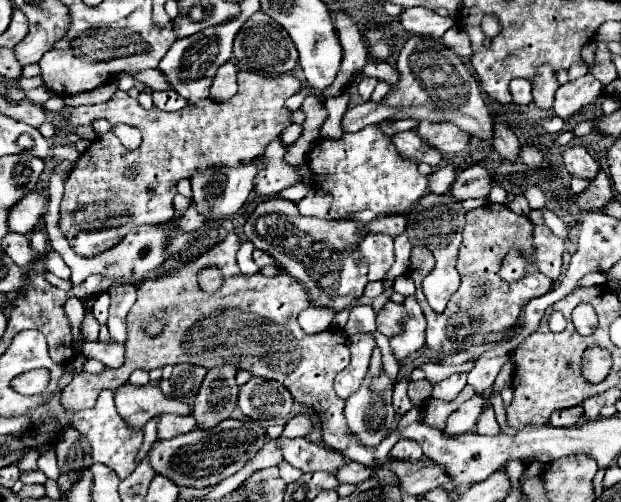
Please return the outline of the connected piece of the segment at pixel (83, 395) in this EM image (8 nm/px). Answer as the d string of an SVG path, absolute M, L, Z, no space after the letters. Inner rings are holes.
M228 233L222 243L218 243L208 253L200 255L198 259L182 265L178 271L164 273L162 277L156 277L156 279L146 279L142 285L138 285L138 299L126 317L128 337L124 341L124 347L126 347L124 365L118 369L106 369L102 373L86 373L86 371L76 373L76 377L70 381L70 385L66 385L62 391L64 407L66 409L94 407L98 393L102 389L120 387L124 381L128 381L128 377L134 369L150 371L156 367L164 367L166 363L170 363L170 365L190 363L190 365L202 365L202 367L210 369L216 365L232 363L238 369L248 369L256 377L280 381L292 393L294 401L310 405L312 409L316 409L320 413L322 439L328 447L344 453L350 461L358 461L362 465L368 465L368 459L374 459L374 449L364 449L362 445L356 445L356 441L352 441L352 437L348 437L348 425L344 421L344 401L336 395L336 391L332 387L336 373L350 365L350 351L348 351L346 335L336 327L326 329L324 333L318 333L318 335L306 335L296 321L298 313L310 305L306 289L288 273L278 273L276 277L266 277L262 273L256 273L252 277L244 277L238 269L238 263L236 263L238 247L240 247L238 237L234 233ZM208 265L218 267L224 275L224 283L214 293L206 293L198 285L198 273L202 271L202 267L208 267ZM154 315L162 315L164 329L156 337L150 337L144 329L148 323L154 321Z

